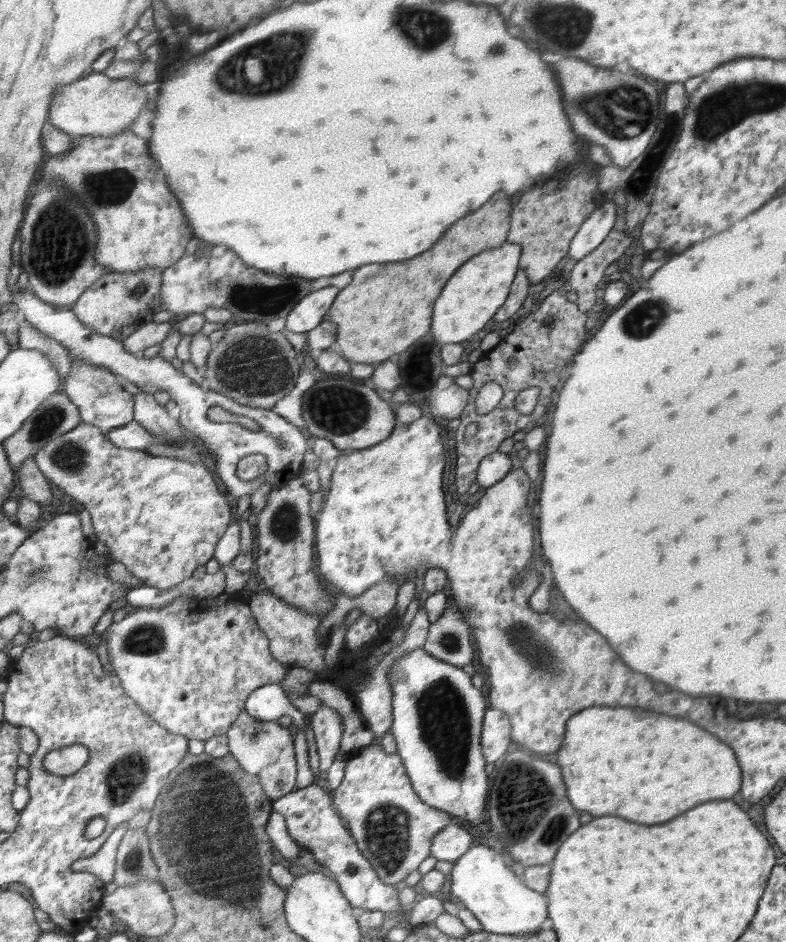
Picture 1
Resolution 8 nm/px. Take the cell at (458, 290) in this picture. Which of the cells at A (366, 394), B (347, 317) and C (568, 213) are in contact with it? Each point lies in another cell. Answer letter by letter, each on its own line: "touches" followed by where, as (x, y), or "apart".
A: apart
B: touches (477, 253)
C: touches (520, 250)

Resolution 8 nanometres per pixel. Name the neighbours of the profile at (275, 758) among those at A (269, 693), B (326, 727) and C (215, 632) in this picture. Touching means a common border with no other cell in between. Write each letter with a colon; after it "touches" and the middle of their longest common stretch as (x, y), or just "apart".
A: touches (257, 719)
B: apart
C: touches (234, 722)

